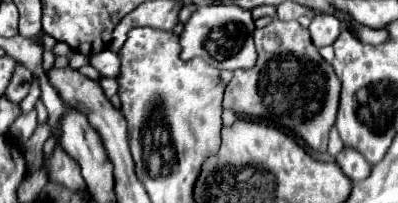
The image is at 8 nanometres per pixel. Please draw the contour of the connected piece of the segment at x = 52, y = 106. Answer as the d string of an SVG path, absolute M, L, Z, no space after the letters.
M41 74L41 76L39 76L39 84L41 84L41 90L43 90L41 100L43 100L43 104L45 104L47 112L49 112L51 126L59 126L59 124L57 124L57 120L59 120L59 118L63 118L63 114L65 114L65 110L67 110L67 108L65 108L63 100L59 98L57 90L49 84L49 80L47 80L47 76L45 76L45 74Z

